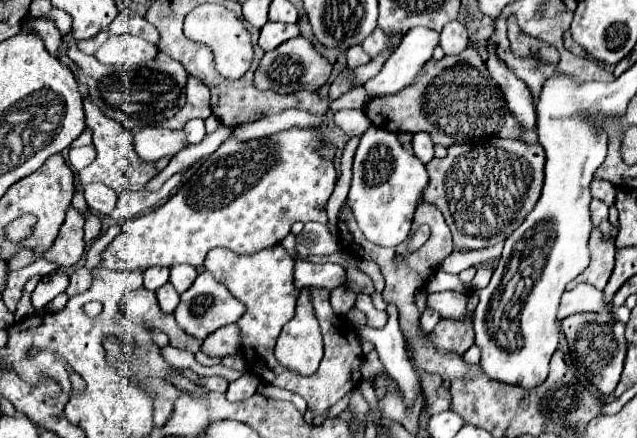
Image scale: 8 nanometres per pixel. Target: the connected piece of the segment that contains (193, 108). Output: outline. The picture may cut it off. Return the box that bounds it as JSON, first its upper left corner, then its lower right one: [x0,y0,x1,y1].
[161,75,211,129]

